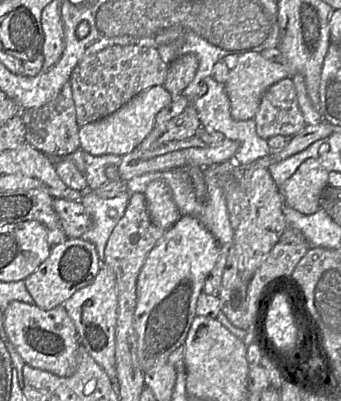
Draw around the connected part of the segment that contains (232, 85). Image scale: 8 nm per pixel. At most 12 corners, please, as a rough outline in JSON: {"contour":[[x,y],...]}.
{"contour":[[259,52],[241,54],[225,82],[232,118],[253,118],[288,76]]}

